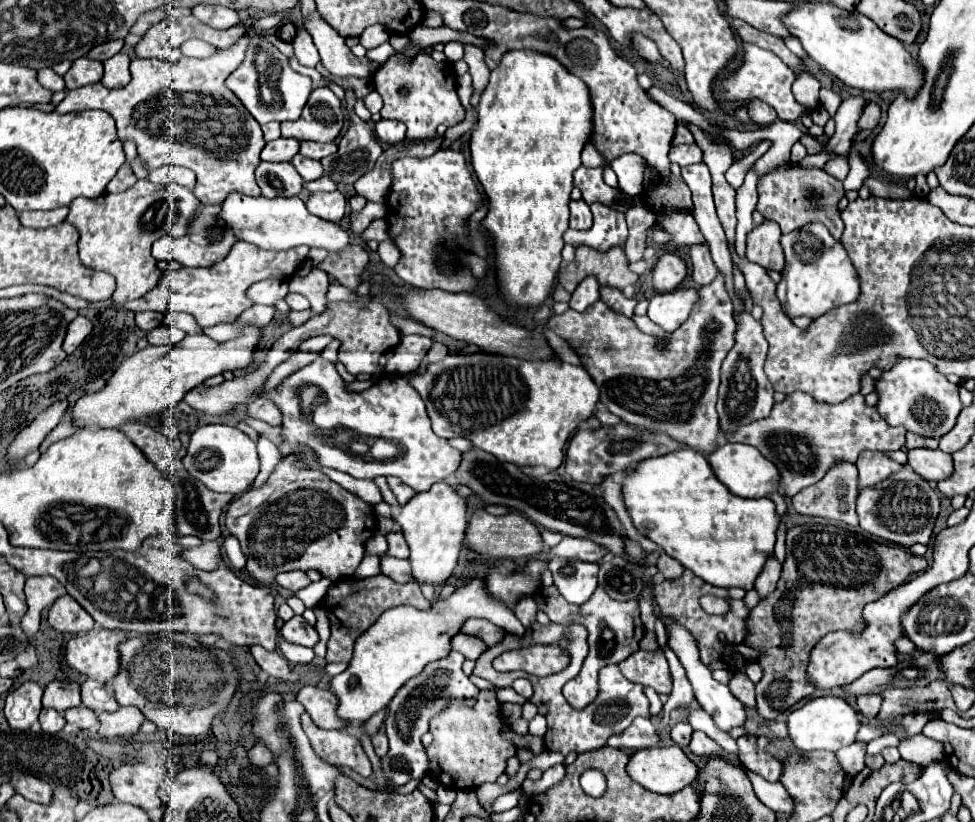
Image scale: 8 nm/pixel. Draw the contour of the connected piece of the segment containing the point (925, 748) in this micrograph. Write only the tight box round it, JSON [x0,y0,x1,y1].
[899,735,941,767]

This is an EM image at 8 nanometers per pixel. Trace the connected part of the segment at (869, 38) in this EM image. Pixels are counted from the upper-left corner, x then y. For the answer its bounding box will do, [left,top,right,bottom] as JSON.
[783,1,923,97]

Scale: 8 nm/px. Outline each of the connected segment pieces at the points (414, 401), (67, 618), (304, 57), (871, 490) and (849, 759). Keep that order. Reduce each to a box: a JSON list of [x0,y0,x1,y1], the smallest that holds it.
[[265,359,461,493],[49,595,95,633],[293,29,321,67],[857,467,939,547],[835,743,865,777]]

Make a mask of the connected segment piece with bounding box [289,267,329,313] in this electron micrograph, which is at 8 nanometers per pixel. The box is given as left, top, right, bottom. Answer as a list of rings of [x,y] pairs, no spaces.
[[[311,267],[309,275],[305,275],[305,277],[289,279],[289,291],[305,295],[311,303],[313,313],[321,313],[325,309],[325,305],[327,305],[327,299],[325,299],[327,287],[329,287],[329,277],[319,267]]]

